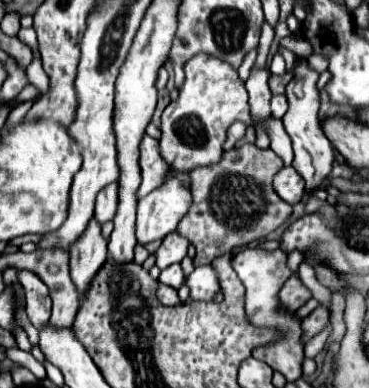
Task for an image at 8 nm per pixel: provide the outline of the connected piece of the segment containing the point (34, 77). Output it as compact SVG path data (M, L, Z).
M38 51L33 54L33 60L28 68L26 68L26 73L29 82L39 90L40 94L48 92L49 77L43 70L41 56Z

